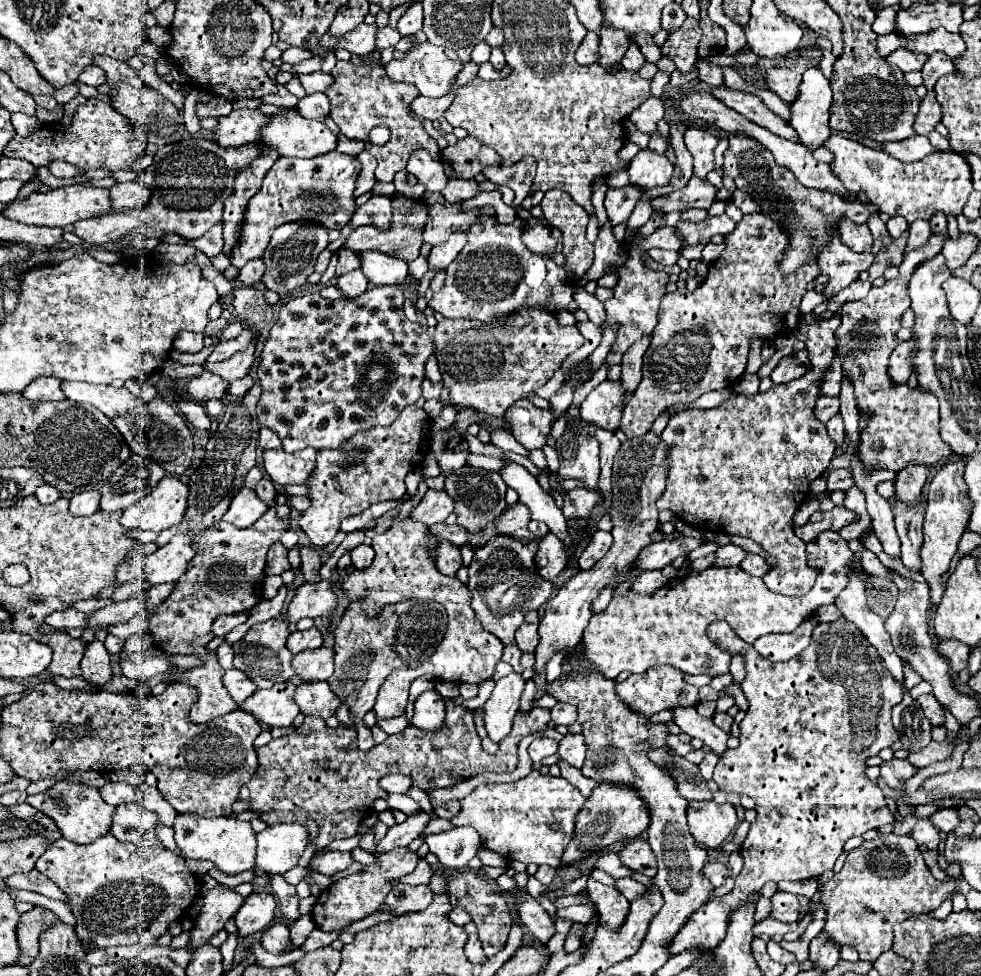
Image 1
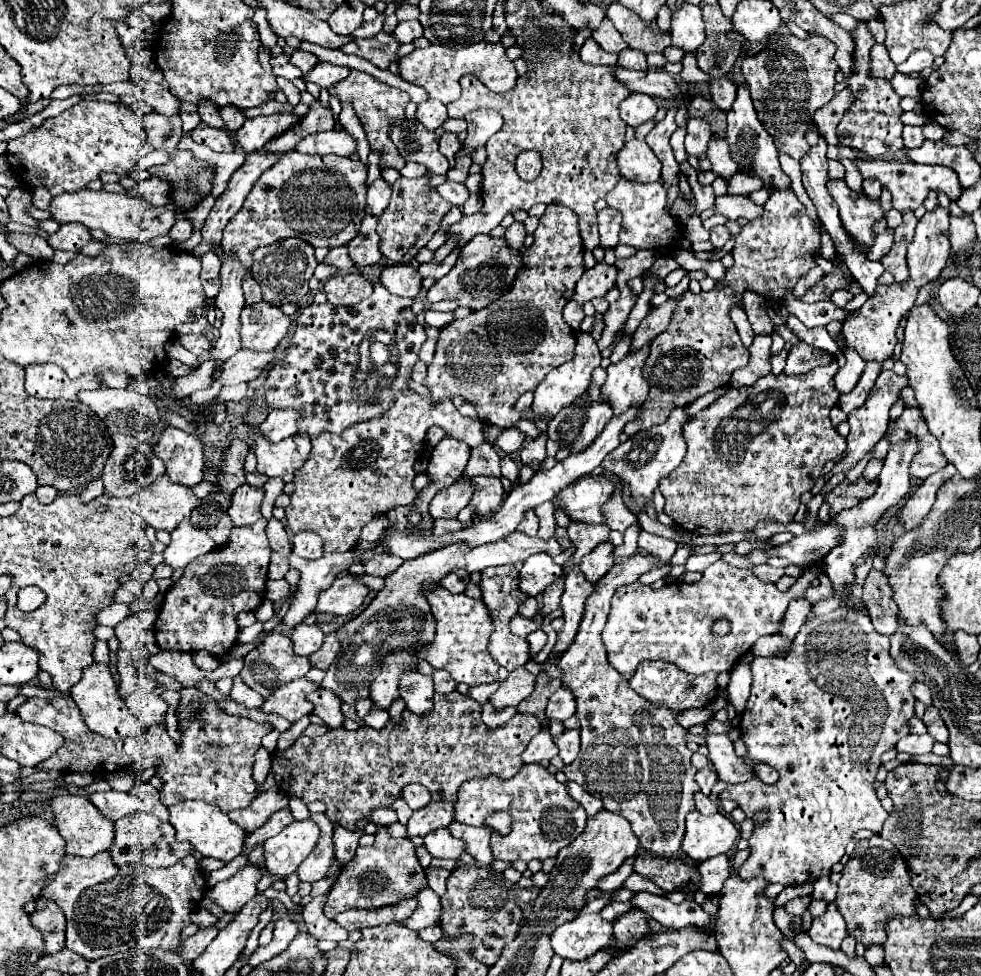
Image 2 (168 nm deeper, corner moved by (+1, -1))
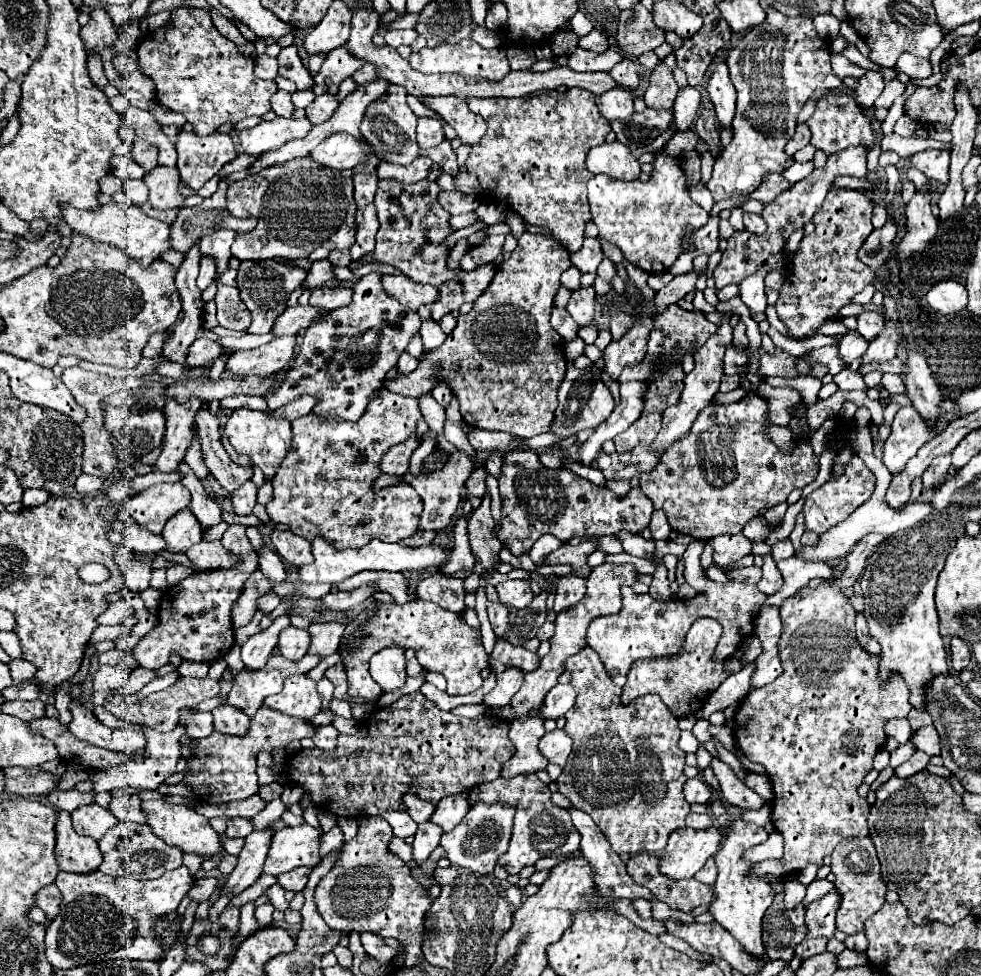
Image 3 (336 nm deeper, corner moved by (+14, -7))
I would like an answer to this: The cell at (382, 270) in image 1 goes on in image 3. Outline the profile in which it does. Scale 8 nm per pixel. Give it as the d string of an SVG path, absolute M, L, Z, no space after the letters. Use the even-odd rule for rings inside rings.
M386 275L384 277L384 289L392 297L396 297L402 305L408 309L418 311L420 305L434 303L438 299L438 289L432 285L418 285L410 281L406 275Z

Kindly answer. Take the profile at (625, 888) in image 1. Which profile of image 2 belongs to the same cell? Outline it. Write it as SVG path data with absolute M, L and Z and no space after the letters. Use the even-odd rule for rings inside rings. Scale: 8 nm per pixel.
M635 893L631 903L645 913L649 913L655 921L659 921L665 927L707 927L709 915L695 903L685 899L683 903L675 905L665 897L653 895L653 893Z

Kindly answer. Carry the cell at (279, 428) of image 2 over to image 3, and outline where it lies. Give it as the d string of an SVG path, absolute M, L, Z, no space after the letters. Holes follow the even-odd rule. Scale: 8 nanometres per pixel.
M302 395L302 397L296 397L292 403L276 409L272 415L274 417L286 417L288 421L294 421L296 417L302 417L302 415L308 415L314 405L318 403L318 397L312 397L312 395Z

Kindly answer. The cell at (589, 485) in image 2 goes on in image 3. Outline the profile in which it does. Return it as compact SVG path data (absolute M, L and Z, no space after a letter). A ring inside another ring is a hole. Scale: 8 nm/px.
M510 449L504 453L498 489L502 497L502 519L496 537L516 557L528 553L534 541L546 533L560 541L572 537L604 537L620 531L642 533L654 511L650 499L640 489L630 489L624 497L618 497L608 487L594 485L570 469L546 469L538 453L530 449Z

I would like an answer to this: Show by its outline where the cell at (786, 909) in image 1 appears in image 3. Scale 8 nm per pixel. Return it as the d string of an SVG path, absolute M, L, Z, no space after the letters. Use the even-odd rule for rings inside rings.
M790 879L790 881L784 883L784 893L786 893L784 905L786 905L788 909L794 909L794 907L804 899L806 887L804 887L798 879Z

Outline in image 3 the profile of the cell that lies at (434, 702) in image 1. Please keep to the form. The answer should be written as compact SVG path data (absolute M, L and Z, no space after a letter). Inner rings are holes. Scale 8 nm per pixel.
M390 645L370 659L370 675L384 689L394 691L406 683L406 659L400 645Z

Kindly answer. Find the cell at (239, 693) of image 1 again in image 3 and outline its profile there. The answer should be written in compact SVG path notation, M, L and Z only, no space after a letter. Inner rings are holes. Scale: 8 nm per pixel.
M228 705L216 707L212 711L214 717L214 731L224 733L224 735L246 735L250 729L250 719L238 709L230 709Z

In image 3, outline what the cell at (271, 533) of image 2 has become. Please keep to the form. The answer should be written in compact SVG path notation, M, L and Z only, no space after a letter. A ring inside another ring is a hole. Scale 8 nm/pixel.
M264 545L258 559L260 559L260 571L268 577L270 583L282 583L286 579L286 569L282 559L268 545Z

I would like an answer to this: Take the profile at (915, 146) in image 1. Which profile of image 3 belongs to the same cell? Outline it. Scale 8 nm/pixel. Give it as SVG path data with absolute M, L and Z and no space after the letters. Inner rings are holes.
M928 149L922 153L916 153L910 159L912 167L922 171L928 179L946 183L948 181L948 165L950 165L950 153L948 151L938 151L938 149Z

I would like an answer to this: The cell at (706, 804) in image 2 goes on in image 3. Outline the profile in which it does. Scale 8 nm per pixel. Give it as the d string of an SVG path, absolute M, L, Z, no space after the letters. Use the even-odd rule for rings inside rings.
M690 813L690 815L686 817L686 825L688 825L688 827L694 827L694 829L710 829L710 827L714 825L714 819L712 819L708 813L704 813L704 815Z

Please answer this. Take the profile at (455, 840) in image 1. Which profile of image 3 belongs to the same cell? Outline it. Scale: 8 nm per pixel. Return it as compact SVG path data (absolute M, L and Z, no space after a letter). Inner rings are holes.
M420 823L418 825L418 831L416 831L414 843L412 843L414 861L418 865L424 863L430 857L430 853L438 847L440 835L442 835L442 829L438 829L438 825L434 825L434 823Z

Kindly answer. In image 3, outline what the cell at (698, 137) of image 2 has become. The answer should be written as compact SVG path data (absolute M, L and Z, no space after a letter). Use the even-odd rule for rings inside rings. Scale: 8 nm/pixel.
M686 85L680 89L676 101L674 101L674 125L678 131L688 131L692 129L696 117L698 117L698 111L700 111L700 103L702 103L702 97L700 97L700 91Z

